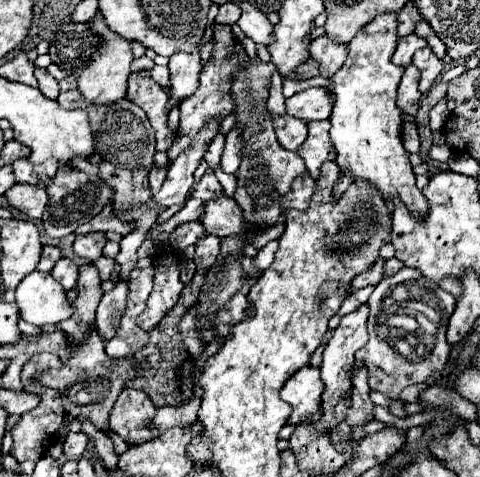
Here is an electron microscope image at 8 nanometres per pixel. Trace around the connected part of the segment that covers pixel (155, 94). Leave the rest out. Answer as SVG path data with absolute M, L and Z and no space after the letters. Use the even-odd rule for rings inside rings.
M132 72L128 78L128 100L138 104L148 120L152 122L154 134L156 134L156 150L164 152L172 146L176 132L168 126L168 94L166 90L152 80L150 72Z

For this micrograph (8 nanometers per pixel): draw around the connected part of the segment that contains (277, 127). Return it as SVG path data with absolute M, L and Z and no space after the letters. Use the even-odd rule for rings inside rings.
M288 114L274 116L272 124L274 124L274 132L276 132L278 142L286 150L298 150L298 146L306 140L306 134L308 134L306 122L298 120L294 116L288 116Z

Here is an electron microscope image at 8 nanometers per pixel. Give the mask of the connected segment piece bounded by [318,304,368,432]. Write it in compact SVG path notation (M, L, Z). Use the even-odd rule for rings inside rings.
M362 304L362 306L358 306L354 312L342 316L342 318L340 318L340 324L338 324L338 328L336 328L336 332L332 334L330 342L328 342L326 348L324 348L324 360L322 360L320 370L322 370L322 382L324 382L326 390L324 390L324 394L322 394L322 398L324 398L324 400L322 400L322 412L324 412L324 414L322 414L322 418L318 420L318 428L326 430L326 432L328 432L330 428L334 428L338 422L342 422L342 418L344 418L342 412L346 410L348 400L342 400L342 398L346 398L348 392L350 392L350 382L348 382L350 366L352 366L352 362L354 362L356 350L360 350L360 348L366 346L366 342L368 342L366 320L368 320L368 304Z

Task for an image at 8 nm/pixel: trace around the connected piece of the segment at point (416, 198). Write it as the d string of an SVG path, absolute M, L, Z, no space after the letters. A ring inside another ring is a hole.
M396 12L380 14L372 22L368 22L368 26L360 28L360 32L350 40L348 58L338 72L334 72L330 78L316 76L310 80L286 79L282 89L287 98L310 86L326 86L334 94L330 140L338 152L336 164L340 166L340 178L334 186L336 200L346 192L348 184L354 178L364 178L372 182L386 200L398 196L410 208L410 212L420 218L426 214L428 204L424 194L416 188L408 152L404 150L400 140L402 112L396 106L396 88L404 68L394 66L390 60L396 50L396 42Z

